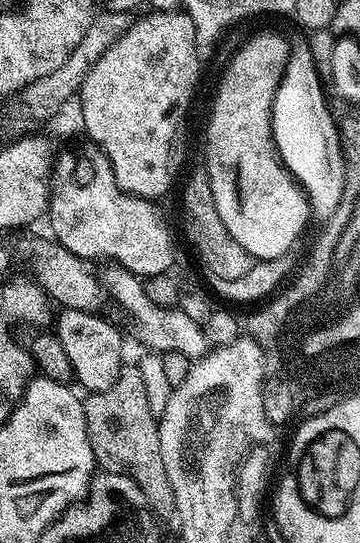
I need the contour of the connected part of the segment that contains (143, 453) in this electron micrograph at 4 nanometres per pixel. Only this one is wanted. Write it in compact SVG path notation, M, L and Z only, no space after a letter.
M125 364L120 368L118 380L97 394L89 393L83 399L84 415L88 425L90 448L96 457L97 467L107 468L118 474L129 474L142 488L148 509L157 519L172 518L176 512L174 488L170 488L170 476L166 476L166 464L162 464L160 423L150 412L146 398L145 381L136 364Z

